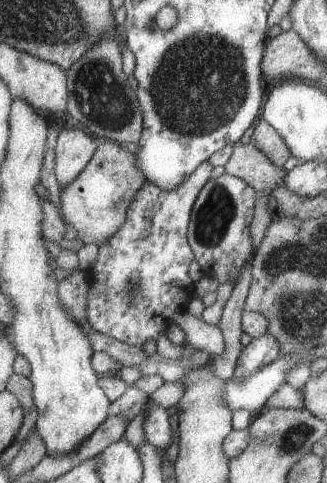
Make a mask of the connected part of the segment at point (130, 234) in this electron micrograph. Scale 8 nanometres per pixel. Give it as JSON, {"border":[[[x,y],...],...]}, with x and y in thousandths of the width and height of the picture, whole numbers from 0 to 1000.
{"border":[[[618,337],[581,366],[550,379],[550,387],[508,395],[477,379],[450,377],[416,402],[391,453],[379,470],[318,507],[303,507],[297,542],[269,563],[287,578],[269,613],[269,660],[294,685],[324,689],[349,702],[407,718],[456,710],[459,702],[483,708],[520,677],[526,652],[569,642],[593,609],[593,580],[581,573],[581,553],[599,536],[575,499],[575,478],[599,414],[624,385],[645,375],[654,344]]]}

